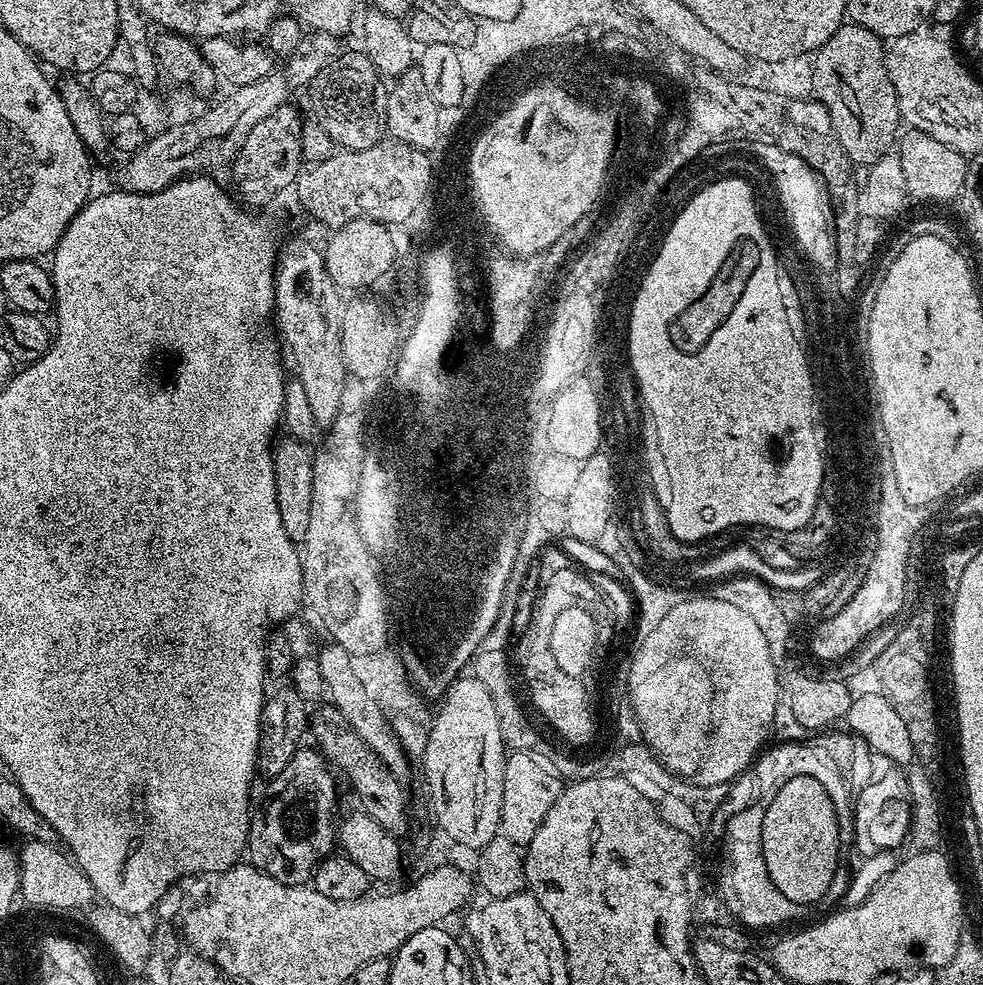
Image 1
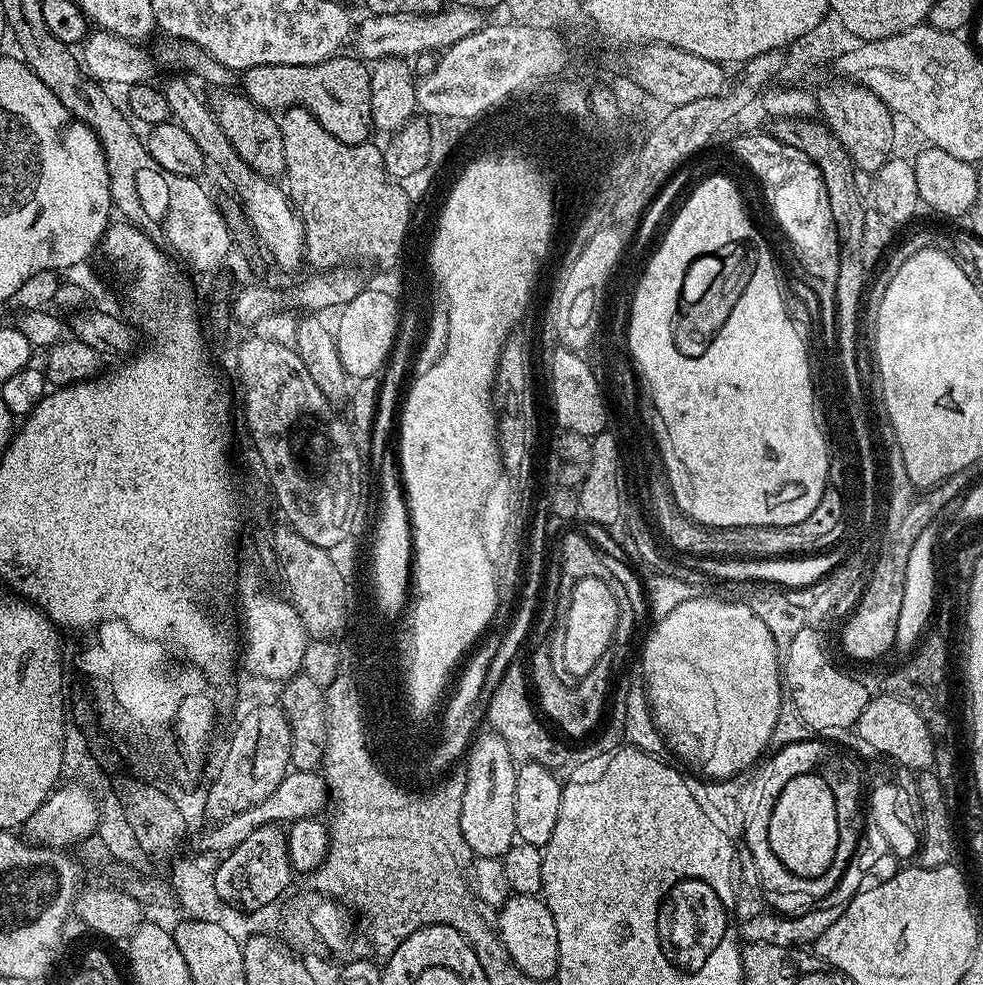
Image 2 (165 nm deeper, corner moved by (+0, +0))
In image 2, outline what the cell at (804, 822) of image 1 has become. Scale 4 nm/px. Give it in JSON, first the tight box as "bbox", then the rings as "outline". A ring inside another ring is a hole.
{"bbox":[770,773,838,879],"outline":[[[802,773],[786,783],[771,815],[770,847],[787,870],[806,879],[827,870],[838,846],[837,813],[834,794],[823,775]]]}

